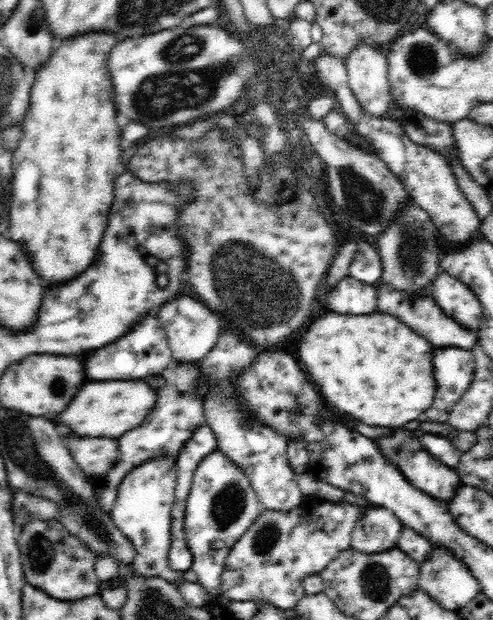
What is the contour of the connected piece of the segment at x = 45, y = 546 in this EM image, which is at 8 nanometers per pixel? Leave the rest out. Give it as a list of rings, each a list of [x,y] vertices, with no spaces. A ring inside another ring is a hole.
[[[33,518],[18,530],[17,542],[25,580],[32,587],[60,601],[78,601],[101,592],[103,585],[94,573],[94,552],[80,538],[70,534],[60,520]]]

